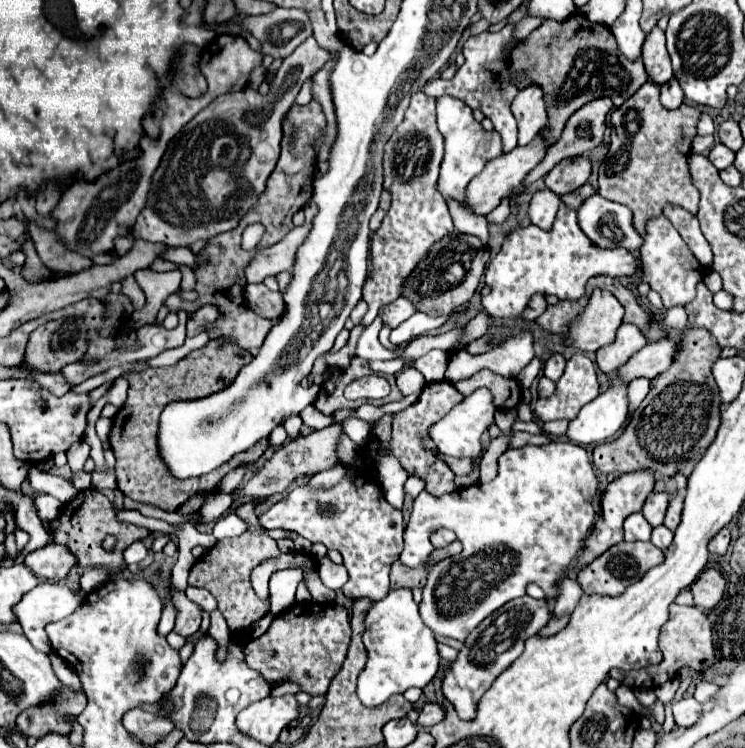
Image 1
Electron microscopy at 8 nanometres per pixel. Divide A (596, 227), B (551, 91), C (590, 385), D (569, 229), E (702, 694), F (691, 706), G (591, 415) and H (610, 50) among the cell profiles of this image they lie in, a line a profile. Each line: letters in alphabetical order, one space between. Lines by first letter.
A
B H
C
D
E
F
G

